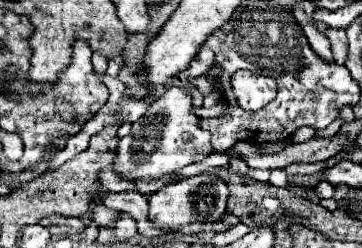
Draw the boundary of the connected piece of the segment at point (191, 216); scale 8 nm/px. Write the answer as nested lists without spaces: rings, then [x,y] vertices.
[[[198,174],[174,184],[164,186],[162,190],[154,192],[148,198],[148,222],[152,222],[158,228],[180,228],[190,224],[206,224],[216,222],[226,214],[226,198],[228,190],[222,180],[218,180],[214,174]]]

